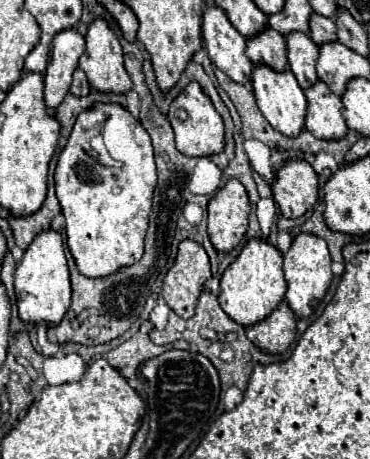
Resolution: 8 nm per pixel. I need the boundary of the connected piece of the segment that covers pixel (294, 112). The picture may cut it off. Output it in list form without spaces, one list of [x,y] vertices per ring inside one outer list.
[[[255,65],[253,69],[253,93],[257,99],[257,105],[265,119],[281,133],[293,137],[299,133],[299,129],[305,125],[305,111],[307,111],[307,99],[303,95],[303,89],[299,87],[297,79],[289,69],[285,71],[275,71],[269,65]]]

